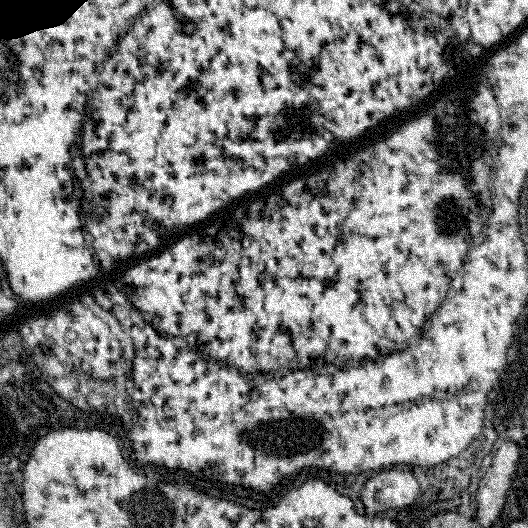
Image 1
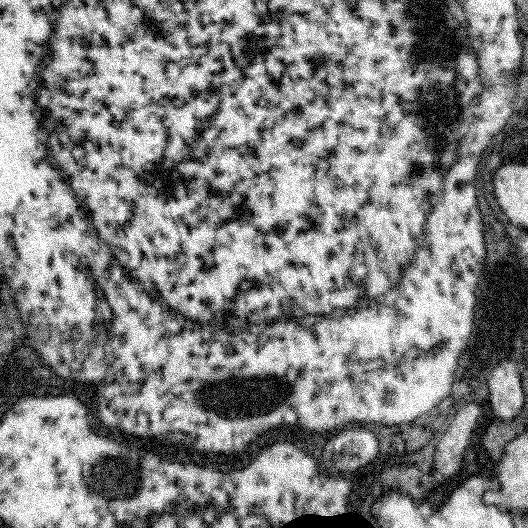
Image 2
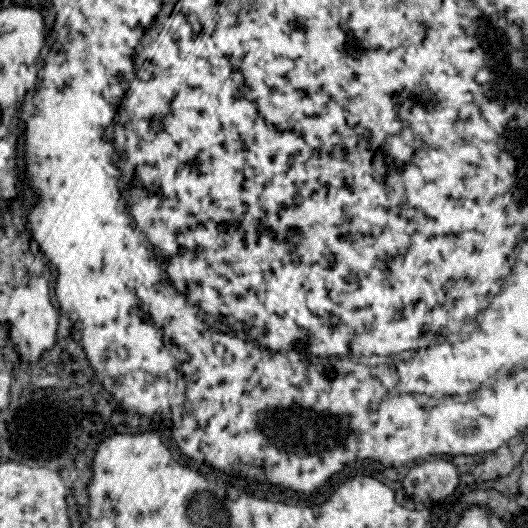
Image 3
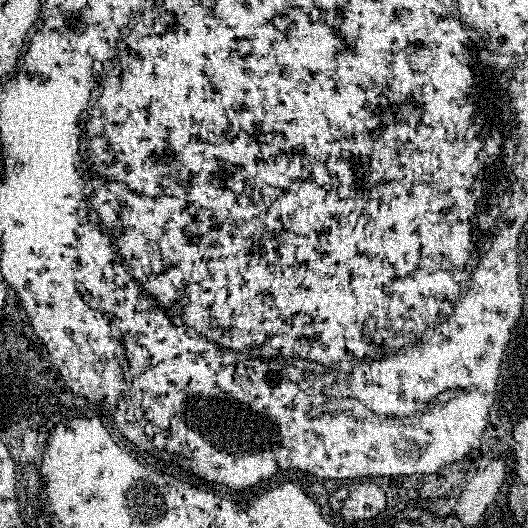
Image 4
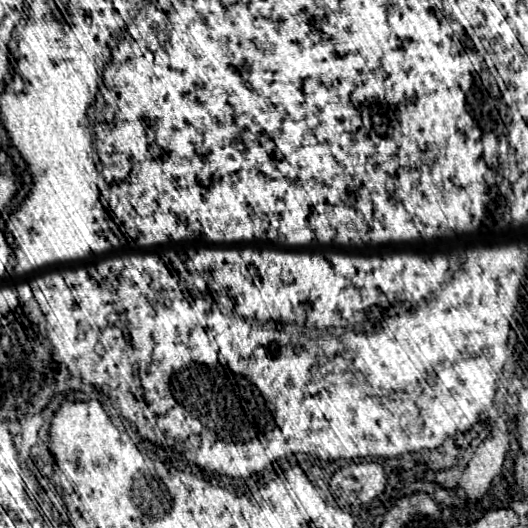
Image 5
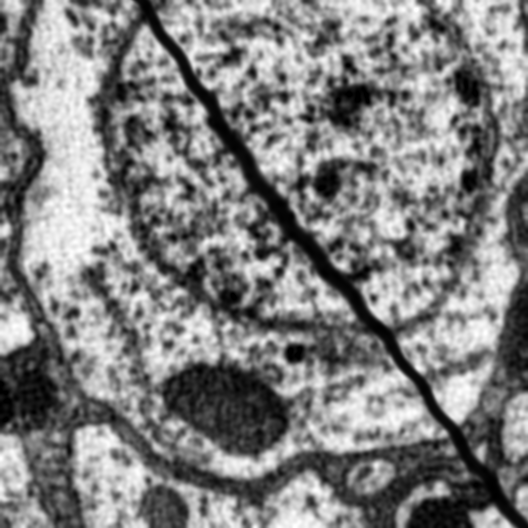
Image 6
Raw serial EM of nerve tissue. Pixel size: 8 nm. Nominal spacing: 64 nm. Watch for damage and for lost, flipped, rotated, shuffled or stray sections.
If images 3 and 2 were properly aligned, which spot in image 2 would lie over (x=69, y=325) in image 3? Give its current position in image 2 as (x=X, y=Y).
(x=4, y=274)

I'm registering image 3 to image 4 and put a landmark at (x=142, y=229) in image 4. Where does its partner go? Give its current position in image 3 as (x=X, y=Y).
(x=178, y=237)

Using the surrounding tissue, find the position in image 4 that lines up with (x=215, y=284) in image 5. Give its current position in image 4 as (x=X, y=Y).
(x=213, y=320)

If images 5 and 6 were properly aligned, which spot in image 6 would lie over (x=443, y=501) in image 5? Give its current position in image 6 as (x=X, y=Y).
(x=457, y=490)

